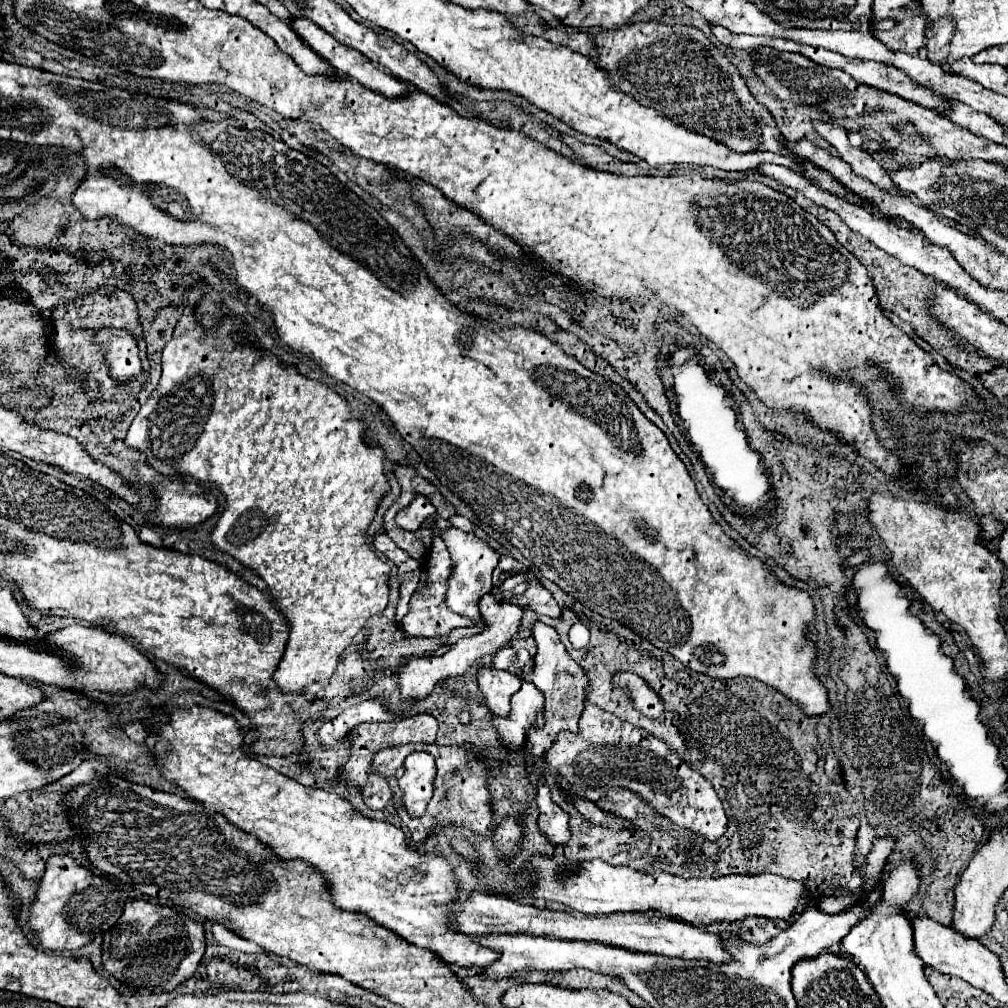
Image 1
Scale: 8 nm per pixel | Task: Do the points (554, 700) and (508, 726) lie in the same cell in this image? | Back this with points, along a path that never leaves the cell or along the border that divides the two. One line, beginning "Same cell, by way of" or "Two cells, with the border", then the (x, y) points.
Two cells, with the border (526, 746), (526, 736), (529, 729), (544, 724), (542, 693), (530, 680)

